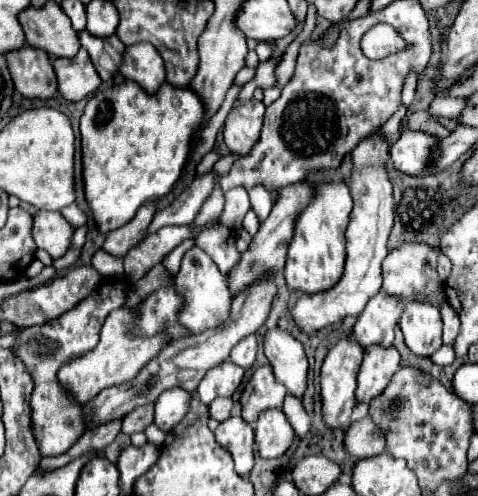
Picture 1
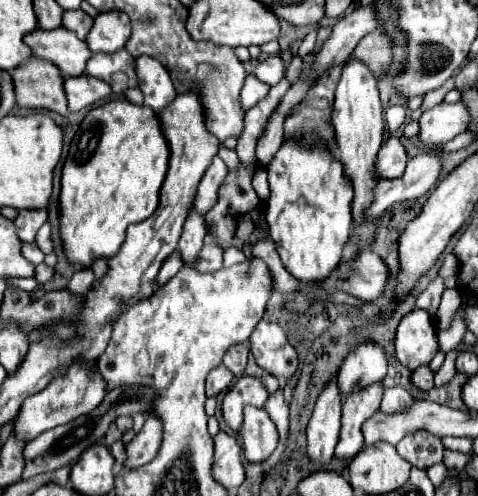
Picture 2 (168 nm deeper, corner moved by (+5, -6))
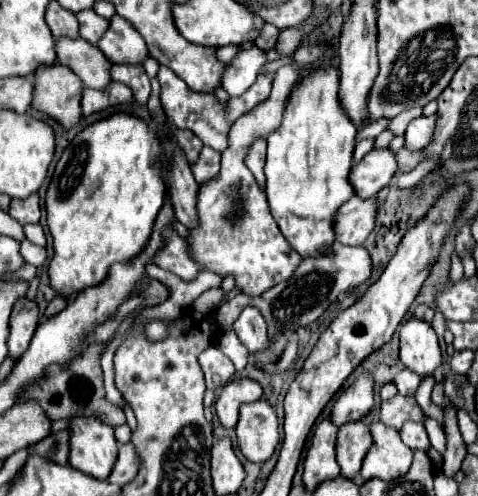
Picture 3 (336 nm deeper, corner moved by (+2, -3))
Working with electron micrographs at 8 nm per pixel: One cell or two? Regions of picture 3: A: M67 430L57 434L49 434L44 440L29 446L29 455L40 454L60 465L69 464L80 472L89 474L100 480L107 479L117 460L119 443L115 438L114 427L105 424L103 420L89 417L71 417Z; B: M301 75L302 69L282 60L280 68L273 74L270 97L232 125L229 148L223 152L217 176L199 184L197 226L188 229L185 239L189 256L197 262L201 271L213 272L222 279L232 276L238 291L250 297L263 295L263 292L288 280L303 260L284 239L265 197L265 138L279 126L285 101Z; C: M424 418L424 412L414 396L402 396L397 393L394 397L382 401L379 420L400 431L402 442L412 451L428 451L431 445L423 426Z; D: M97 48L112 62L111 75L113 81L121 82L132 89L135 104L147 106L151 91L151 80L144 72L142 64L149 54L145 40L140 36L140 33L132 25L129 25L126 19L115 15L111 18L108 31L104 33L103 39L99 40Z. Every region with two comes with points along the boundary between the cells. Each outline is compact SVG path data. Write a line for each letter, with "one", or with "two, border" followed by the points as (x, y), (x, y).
A: two, border (67, 430), (69, 431), (67, 456), (69, 463)
B: two, border (264, 138), (257, 136), (246, 147), (243, 155), (248, 170), (264, 189)
C: two, border (422, 423), (409, 420), (398, 430)
D: two, border (112, 64), (127, 64), (141, 64)

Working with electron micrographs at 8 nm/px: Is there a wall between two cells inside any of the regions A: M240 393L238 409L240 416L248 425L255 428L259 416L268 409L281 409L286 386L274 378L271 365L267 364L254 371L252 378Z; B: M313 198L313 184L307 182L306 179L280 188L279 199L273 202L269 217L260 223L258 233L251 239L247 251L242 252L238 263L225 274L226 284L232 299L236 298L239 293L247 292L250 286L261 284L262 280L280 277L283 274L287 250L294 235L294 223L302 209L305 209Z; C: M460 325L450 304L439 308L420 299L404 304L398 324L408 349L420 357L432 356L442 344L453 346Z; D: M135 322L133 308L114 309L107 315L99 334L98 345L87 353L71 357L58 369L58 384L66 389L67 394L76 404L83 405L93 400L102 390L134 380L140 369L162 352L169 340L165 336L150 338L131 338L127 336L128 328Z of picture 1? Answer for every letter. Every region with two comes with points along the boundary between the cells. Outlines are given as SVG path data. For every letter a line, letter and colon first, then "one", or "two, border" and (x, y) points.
A: one
B: one
C: two, border (439, 308), (442, 321), (441, 341), (443, 343)
D: one

